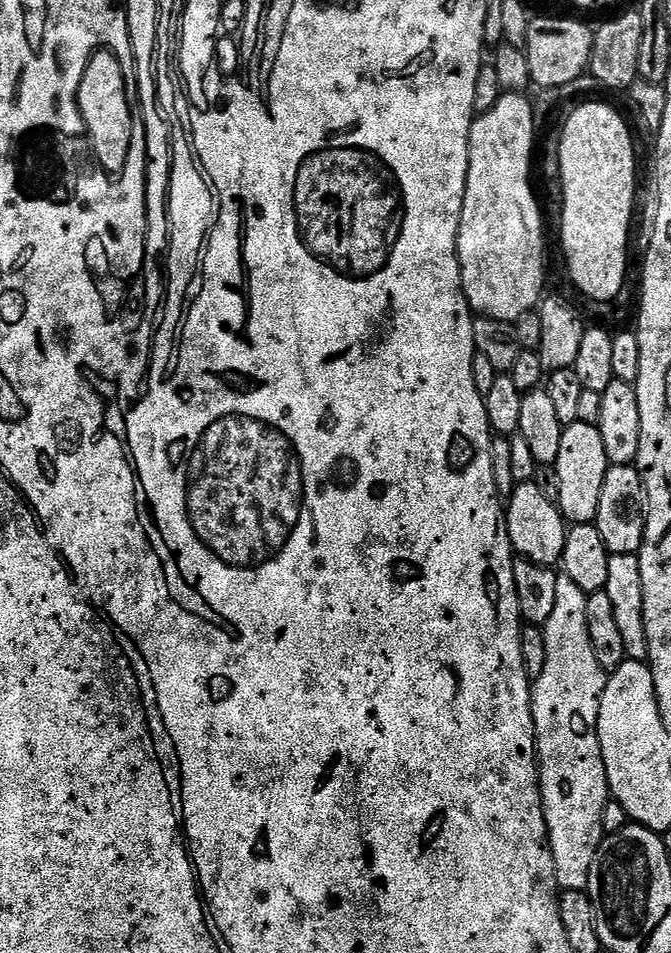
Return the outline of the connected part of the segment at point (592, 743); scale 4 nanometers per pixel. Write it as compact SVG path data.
M558 575L554 611L542 626L546 666L542 666L542 674L531 685L548 846L556 867L556 883L565 892L583 892L588 887L594 854L606 835L602 822L604 808L610 801L602 746L598 742L598 710L606 673L598 666L598 658L594 658L586 626L587 601L588 593L568 576Z

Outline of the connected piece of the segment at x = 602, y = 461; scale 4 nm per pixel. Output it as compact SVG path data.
M575 423L565 427L562 434L562 450L554 465L558 474L560 499L558 507L569 525L590 524L598 514L598 498L602 494L602 482L610 467L606 458L606 446L602 446L602 434L595 424Z

